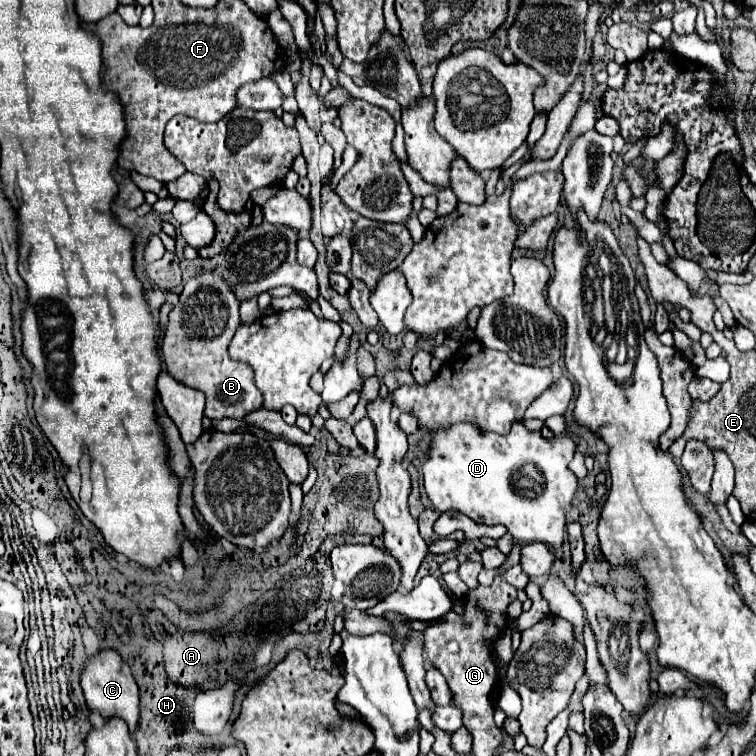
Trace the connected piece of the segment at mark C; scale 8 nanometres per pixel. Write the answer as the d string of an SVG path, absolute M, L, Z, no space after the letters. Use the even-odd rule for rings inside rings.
M113 650L99 652L95 658L87 660L81 674L81 688L83 688L89 710L99 712L103 720L111 720L111 718L125 720L131 730L131 736L135 734L139 724L139 690L129 666L121 660L117 652Z

